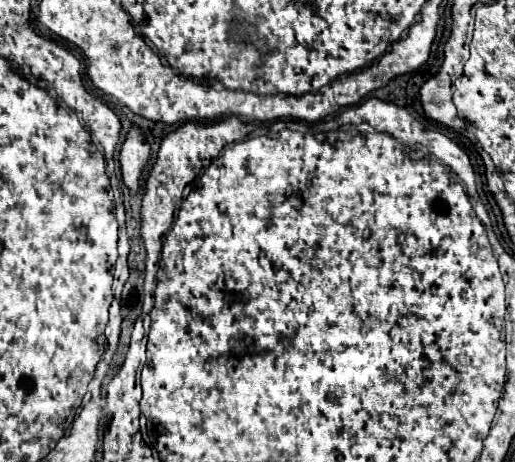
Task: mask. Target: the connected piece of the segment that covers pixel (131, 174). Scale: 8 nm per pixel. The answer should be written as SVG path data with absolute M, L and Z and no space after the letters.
M131 127L125 143L119 153L119 163L121 163L121 173L123 173L123 183L129 187L131 193L137 193L139 189L139 179L143 165L149 159L149 145L141 133L139 127Z

